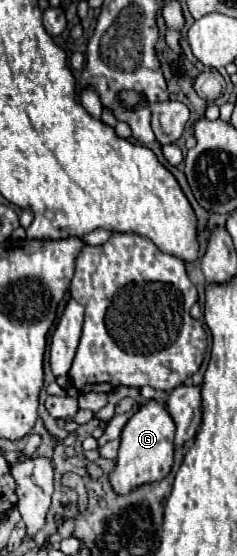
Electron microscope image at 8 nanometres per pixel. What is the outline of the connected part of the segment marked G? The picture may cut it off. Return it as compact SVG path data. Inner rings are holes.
M146 401L138 413L126 423L122 431L122 443L118 449L116 467L110 473L110 485L114 493L126 495L146 483L162 481L174 463L174 421L170 419L164 405L158 401Z

